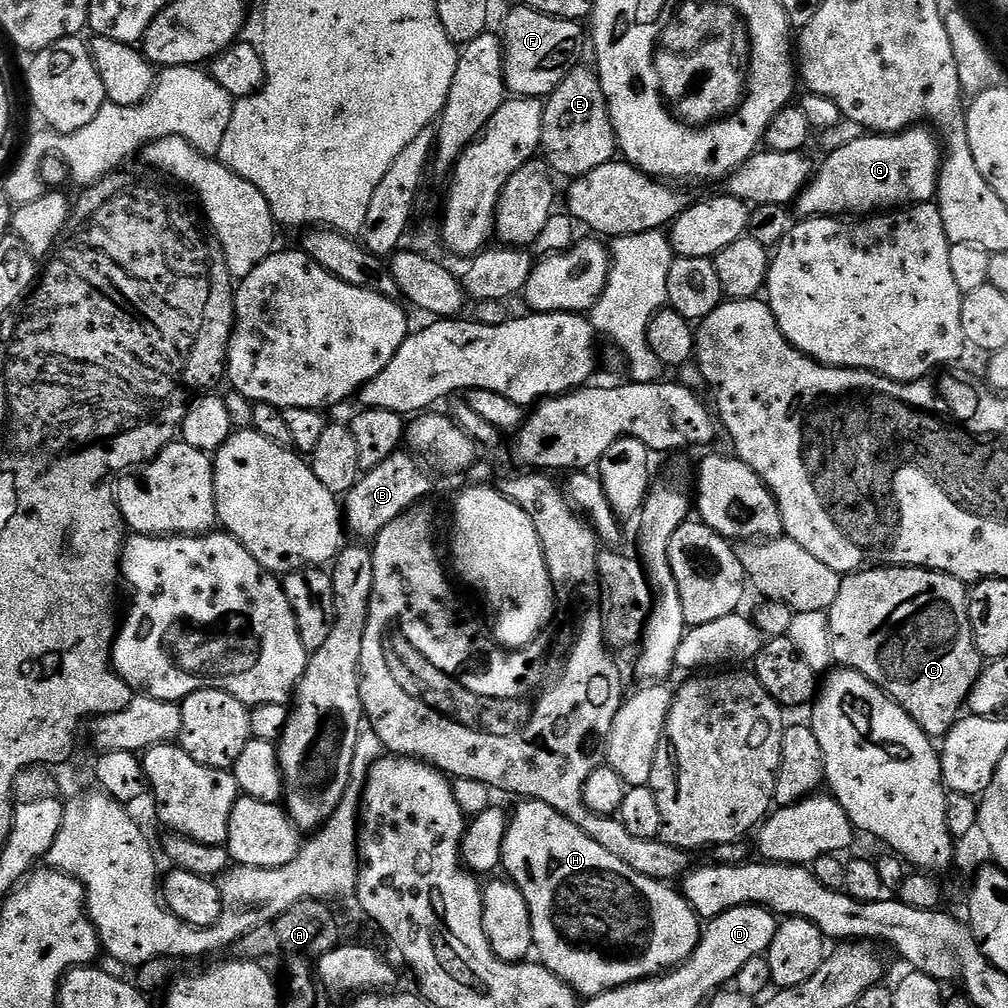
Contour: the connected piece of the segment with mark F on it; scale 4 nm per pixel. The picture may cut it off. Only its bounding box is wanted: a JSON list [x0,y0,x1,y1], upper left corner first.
[504,6,586,98]

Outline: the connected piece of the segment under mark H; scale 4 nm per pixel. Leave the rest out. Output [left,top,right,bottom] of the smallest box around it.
[502,799,702,998]

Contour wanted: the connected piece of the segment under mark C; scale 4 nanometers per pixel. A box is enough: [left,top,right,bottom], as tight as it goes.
[826,566,982,738]

